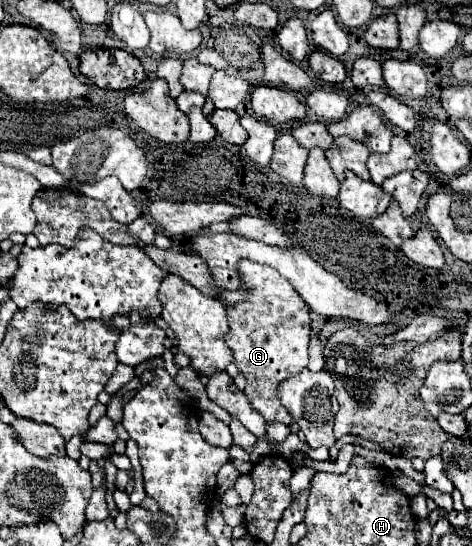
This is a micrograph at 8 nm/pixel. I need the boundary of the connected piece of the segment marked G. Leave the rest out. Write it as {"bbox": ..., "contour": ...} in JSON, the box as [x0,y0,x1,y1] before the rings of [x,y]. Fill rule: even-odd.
{"bbox":[223,261,311,425],"contour":[[[239,261],[239,275],[243,279],[243,291],[249,295],[231,307],[233,313],[229,313],[229,335],[223,339],[235,357],[233,363],[241,373],[245,373],[245,393],[253,409],[257,409],[267,423],[279,421],[290,425],[294,419],[281,405],[277,389],[287,377],[293,377],[307,367],[311,309],[305,305],[305,301],[301,301],[293,285],[271,267]]]}

